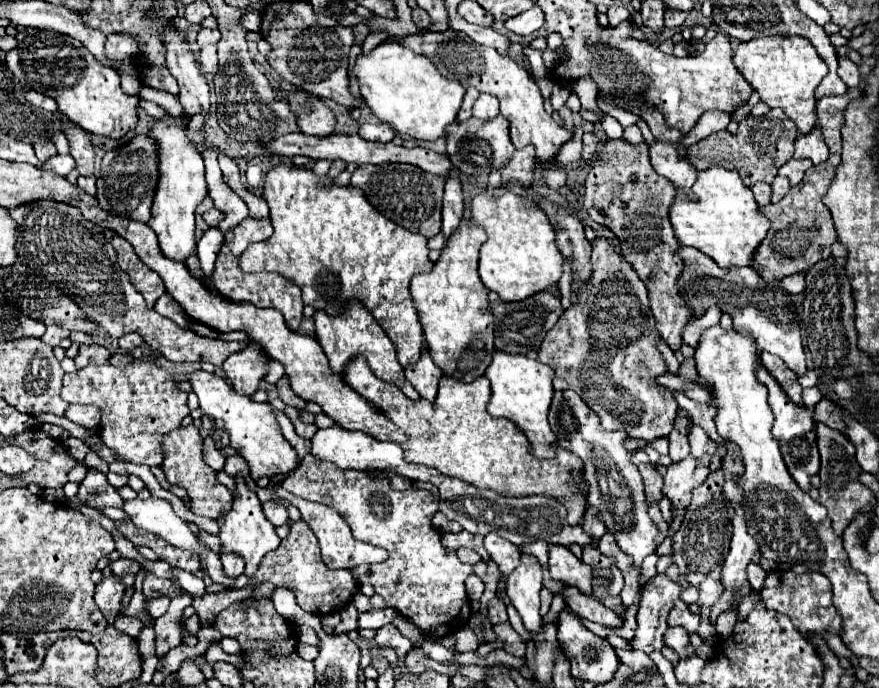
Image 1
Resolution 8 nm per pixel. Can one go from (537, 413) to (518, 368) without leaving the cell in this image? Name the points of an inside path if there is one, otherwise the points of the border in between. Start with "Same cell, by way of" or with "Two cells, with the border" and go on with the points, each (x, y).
Same cell, by way of (532, 387)

